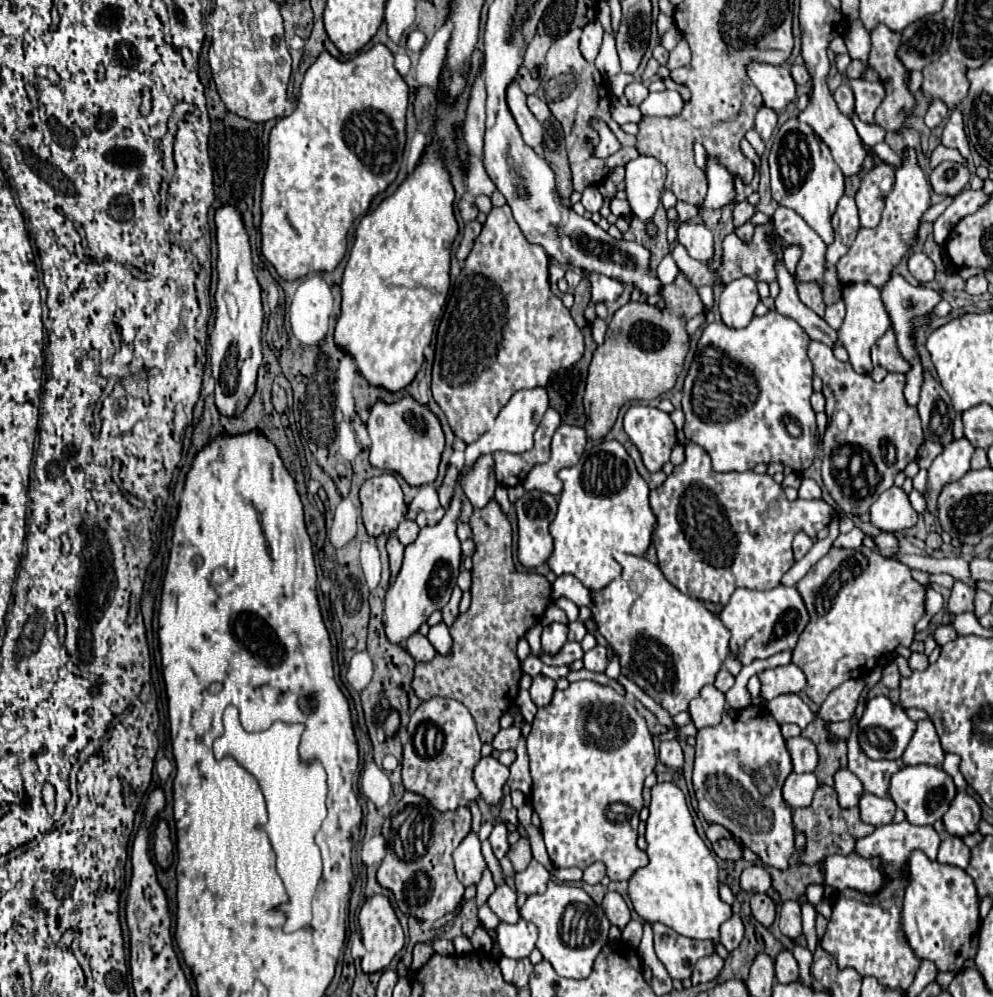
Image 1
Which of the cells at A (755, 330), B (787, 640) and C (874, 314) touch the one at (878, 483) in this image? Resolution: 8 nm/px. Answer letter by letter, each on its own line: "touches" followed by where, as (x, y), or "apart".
A: touches (810, 359)
B: apart
C: touches (857, 371)

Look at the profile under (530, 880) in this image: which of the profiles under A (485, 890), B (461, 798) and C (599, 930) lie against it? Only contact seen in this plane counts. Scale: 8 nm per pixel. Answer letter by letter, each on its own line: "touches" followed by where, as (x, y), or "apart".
A: apart
B: apart
C: touches (543, 891)

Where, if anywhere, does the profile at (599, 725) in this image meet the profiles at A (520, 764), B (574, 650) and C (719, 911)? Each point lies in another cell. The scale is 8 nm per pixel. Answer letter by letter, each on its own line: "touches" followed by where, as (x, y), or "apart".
A: touches (525, 746)
B: apart
C: touches (640, 867)

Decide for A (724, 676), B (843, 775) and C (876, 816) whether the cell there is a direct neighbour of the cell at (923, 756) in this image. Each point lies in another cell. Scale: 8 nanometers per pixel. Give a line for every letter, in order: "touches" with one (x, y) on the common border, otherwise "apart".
A: apart
B: apart
C: apart

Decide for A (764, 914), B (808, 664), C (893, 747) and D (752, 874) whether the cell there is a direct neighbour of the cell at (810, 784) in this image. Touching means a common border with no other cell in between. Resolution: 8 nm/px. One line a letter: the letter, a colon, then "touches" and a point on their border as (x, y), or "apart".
A: apart
B: apart
C: apart
D: apart

